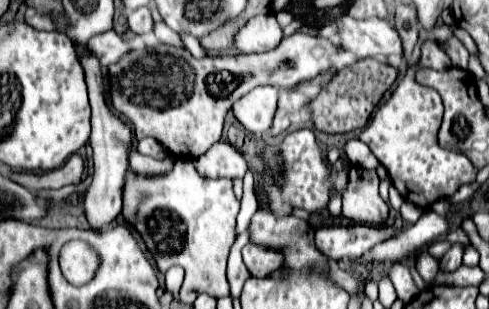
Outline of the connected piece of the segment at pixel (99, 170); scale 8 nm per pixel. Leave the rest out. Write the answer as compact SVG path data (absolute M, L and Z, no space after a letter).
M85 47L81 53L83 53L81 65L85 69L85 79L87 79L87 87L89 87L89 101L91 101L91 111L93 111L89 143L93 147L93 161L95 161L93 179L91 179L91 185L87 187L85 197L83 197L83 209L85 209L85 217L91 225L91 229L101 231L121 213L121 187L125 181L127 167L129 167L127 155L129 155L129 147L131 147L131 129L117 115L113 115L113 111L105 103L101 65L97 63L97 59L87 55L89 51Z

